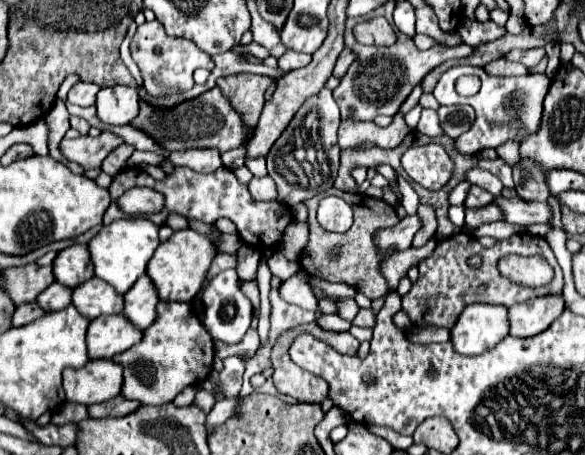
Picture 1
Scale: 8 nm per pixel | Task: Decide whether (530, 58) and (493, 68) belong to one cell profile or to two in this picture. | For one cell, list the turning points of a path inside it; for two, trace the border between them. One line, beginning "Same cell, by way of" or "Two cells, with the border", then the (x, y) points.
Two cells, with the border (504, 57), (506, 60), (522, 63), (524, 64), (524, 66), (527, 66), (530, 69)

